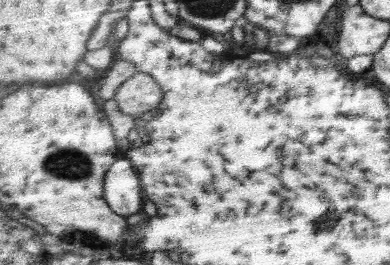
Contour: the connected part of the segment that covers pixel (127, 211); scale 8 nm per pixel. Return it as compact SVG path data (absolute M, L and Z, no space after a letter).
M120 157L107 174L106 197L116 214L127 218L143 212L147 196L133 159Z

